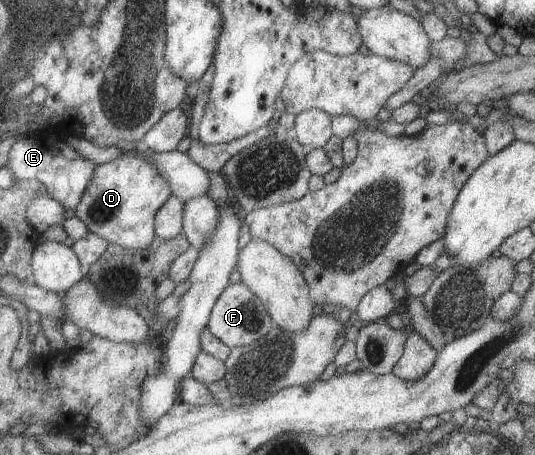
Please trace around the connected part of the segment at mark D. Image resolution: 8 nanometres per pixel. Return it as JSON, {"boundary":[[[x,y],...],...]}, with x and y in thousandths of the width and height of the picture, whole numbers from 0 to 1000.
{"boundary":[[[247,334],[226,336],[198,360],[179,363],[170,400],[157,418],[150,442],[136,459],[140,475],[161,497],[164,510],[187,519],[200,538],[219,538],[228,547],[260,549],[275,545],[290,523],[286,481],[299,453],[320,435],[314,404],[295,385],[288,365],[264,341]]]}

